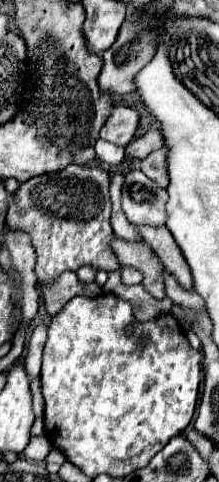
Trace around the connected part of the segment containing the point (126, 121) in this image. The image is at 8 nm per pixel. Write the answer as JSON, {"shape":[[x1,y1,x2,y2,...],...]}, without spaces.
{"shape":[[115,106,101,128,101,138,117,146,125,146,133,140,139,124,139,114,127,106]]}

